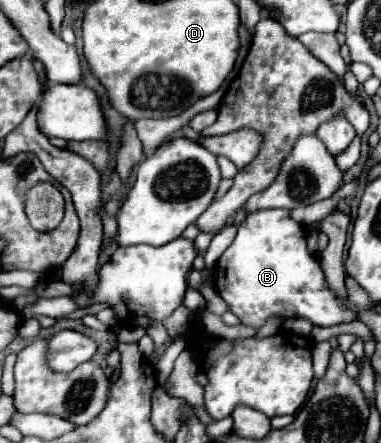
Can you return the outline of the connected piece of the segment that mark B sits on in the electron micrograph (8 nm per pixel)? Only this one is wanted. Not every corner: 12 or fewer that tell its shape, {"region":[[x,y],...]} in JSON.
{"region":[[256,211],[215,266],[245,326],[357,318],[325,284],[307,228]]}

